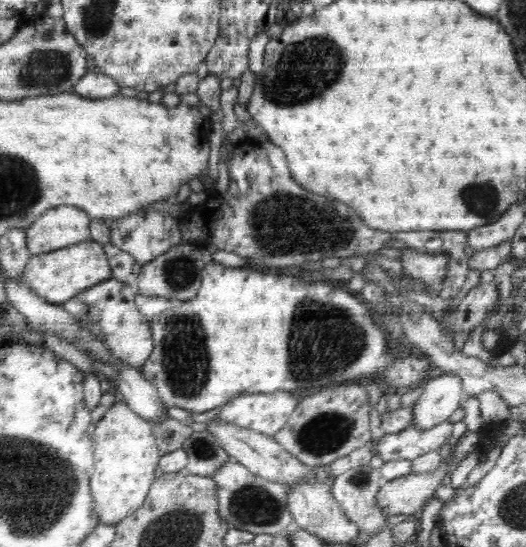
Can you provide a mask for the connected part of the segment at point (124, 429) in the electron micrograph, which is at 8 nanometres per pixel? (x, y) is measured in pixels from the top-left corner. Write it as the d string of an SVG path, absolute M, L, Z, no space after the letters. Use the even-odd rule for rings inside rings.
M118 400L108 408L101 421L97 421L93 435L94 469L90 477L94 512L101 524L115 525L143 506L155 478L159 455L154 425L141 418Z

